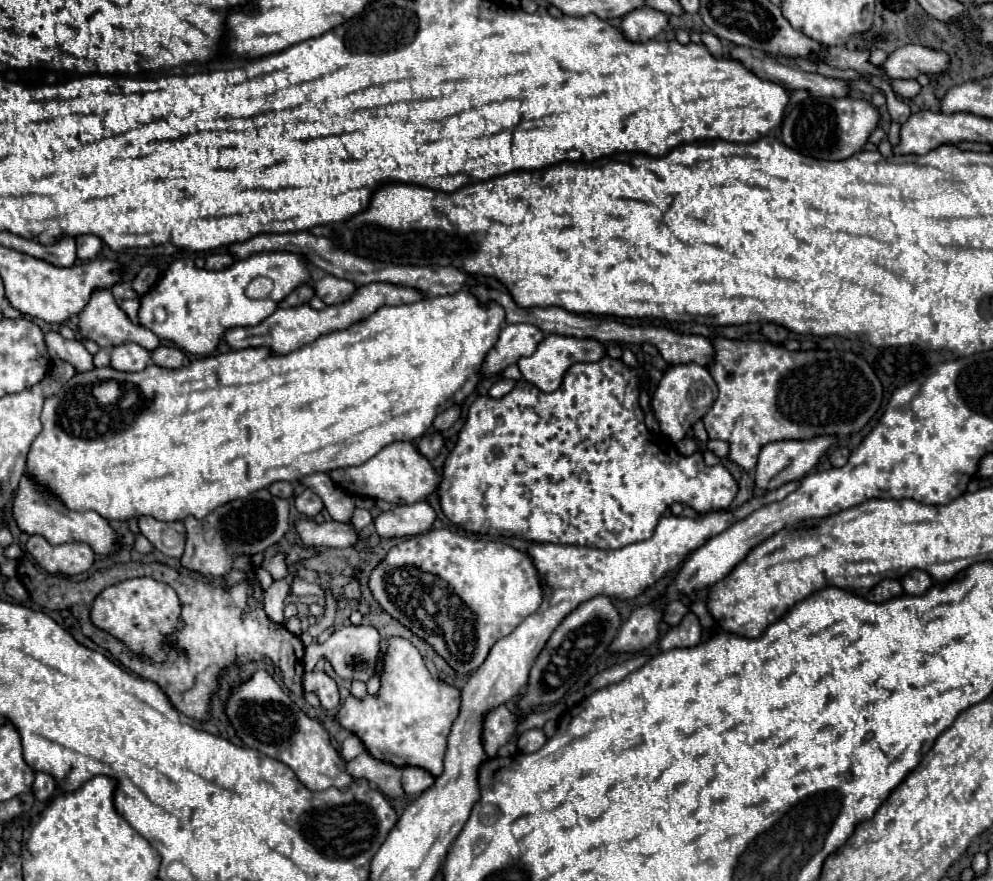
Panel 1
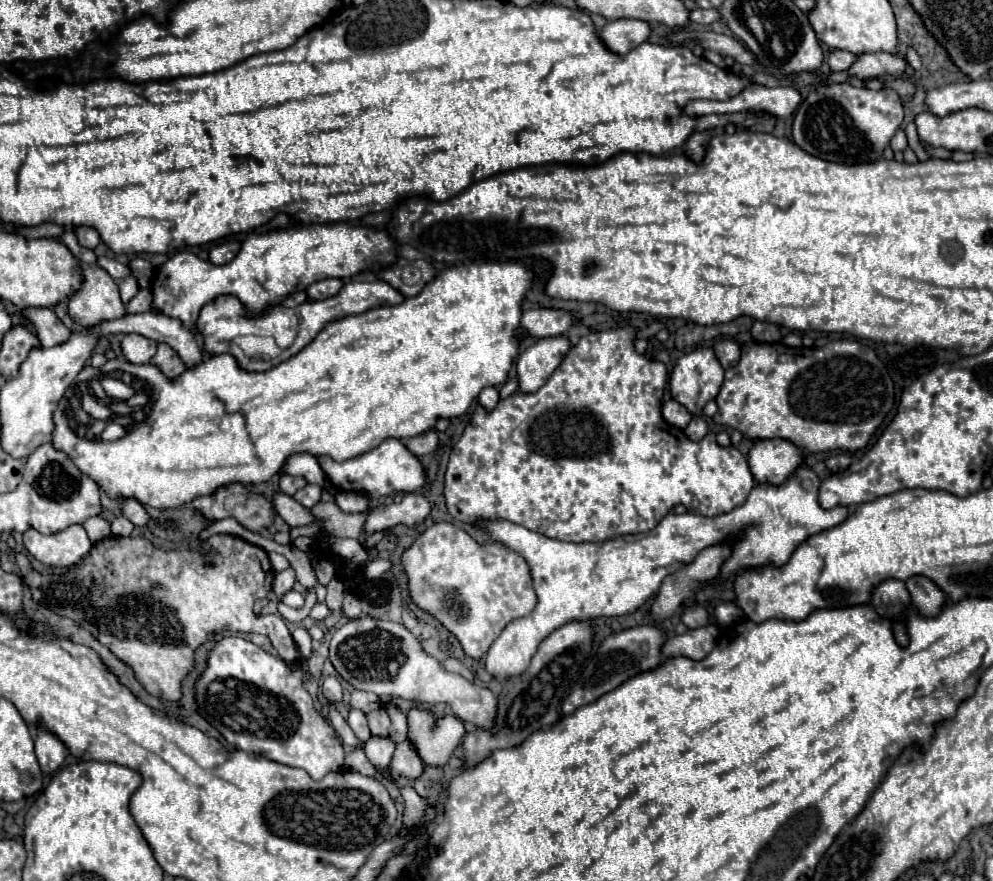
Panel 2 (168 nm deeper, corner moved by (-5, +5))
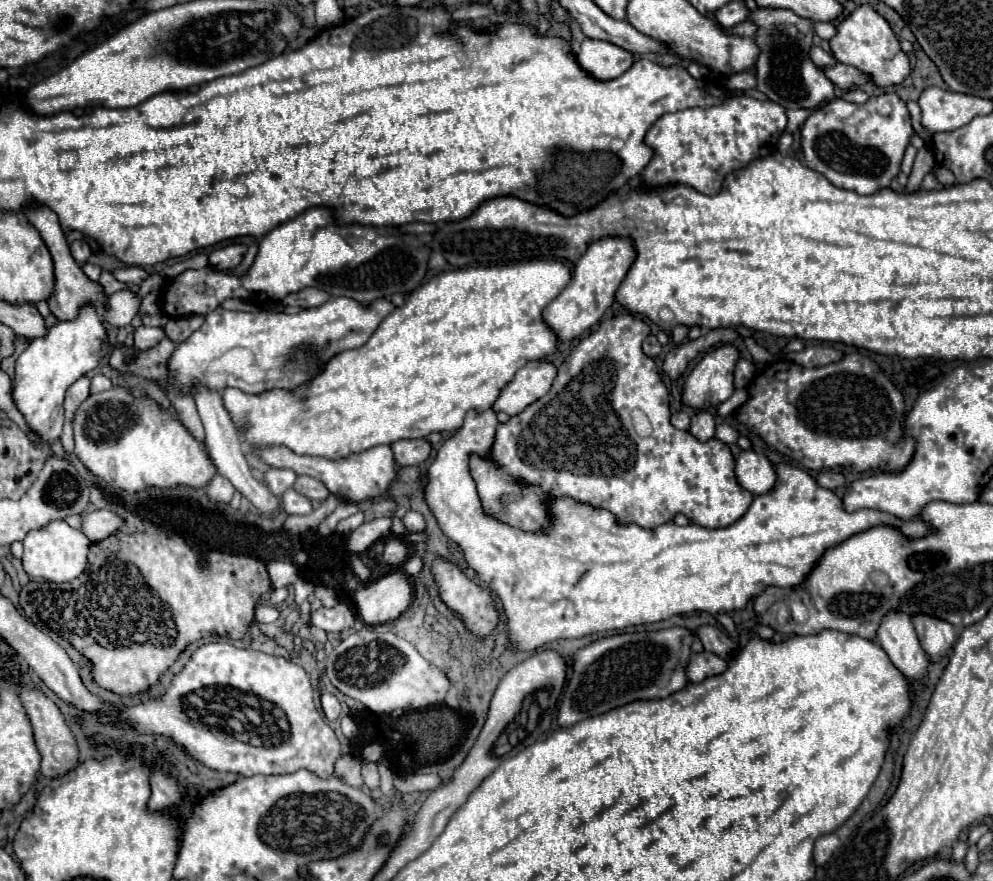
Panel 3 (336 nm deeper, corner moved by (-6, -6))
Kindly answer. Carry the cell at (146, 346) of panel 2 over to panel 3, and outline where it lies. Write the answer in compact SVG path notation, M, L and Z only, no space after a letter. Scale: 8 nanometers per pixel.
M140 325L134 331L134 347L138 351L148 351L148 349L156 347L162 339L164 339L164 331L160 327L144 327L144 325Z

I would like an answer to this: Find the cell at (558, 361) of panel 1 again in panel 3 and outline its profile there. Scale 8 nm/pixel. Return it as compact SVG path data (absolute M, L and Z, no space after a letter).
M542 359L542 361L530 361L526 363L516 377L504 387L498 401L492 405L494 411L506 411L508 415L518 415L524 411L530 403L544 397L548 389L552 387L552 381L556 377L554 363Z

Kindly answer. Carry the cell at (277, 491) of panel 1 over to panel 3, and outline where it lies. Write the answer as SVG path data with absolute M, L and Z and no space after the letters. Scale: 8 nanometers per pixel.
M300 475L294 483L294 489L312 501L326 501L330 497L330 491L324 487L324 483L320 483L318 479L312 479L308 475Z

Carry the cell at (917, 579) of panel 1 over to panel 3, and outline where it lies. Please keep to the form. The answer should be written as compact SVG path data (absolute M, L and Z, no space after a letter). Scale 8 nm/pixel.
M918 613L918 615L912 615L912 623L916 627L920 645L924 647L924 651L930 653L932 661L940 661L956 641L954 627L944 619Z

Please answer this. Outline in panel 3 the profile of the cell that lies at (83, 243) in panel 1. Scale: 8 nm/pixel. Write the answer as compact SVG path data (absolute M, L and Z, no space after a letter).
M84 239L72 241L72 243L70 243L70 251L72 251L72 257L74 257L78 263L84 263L84 261L88 261L88 259L92 257L92 247L90 247Z

